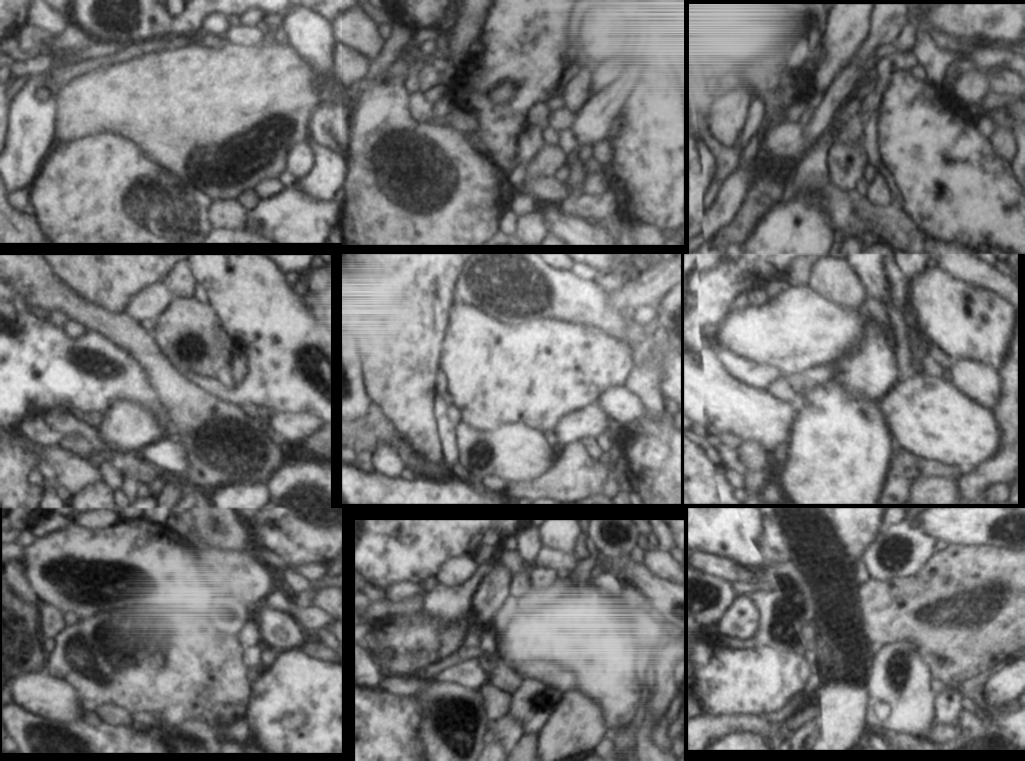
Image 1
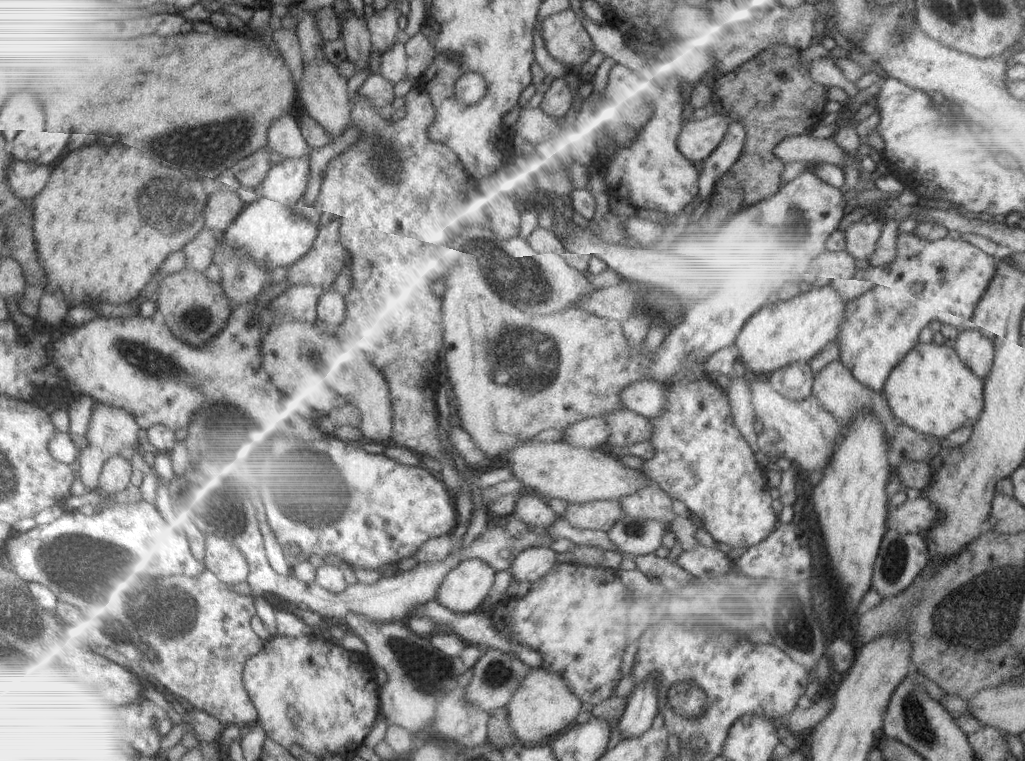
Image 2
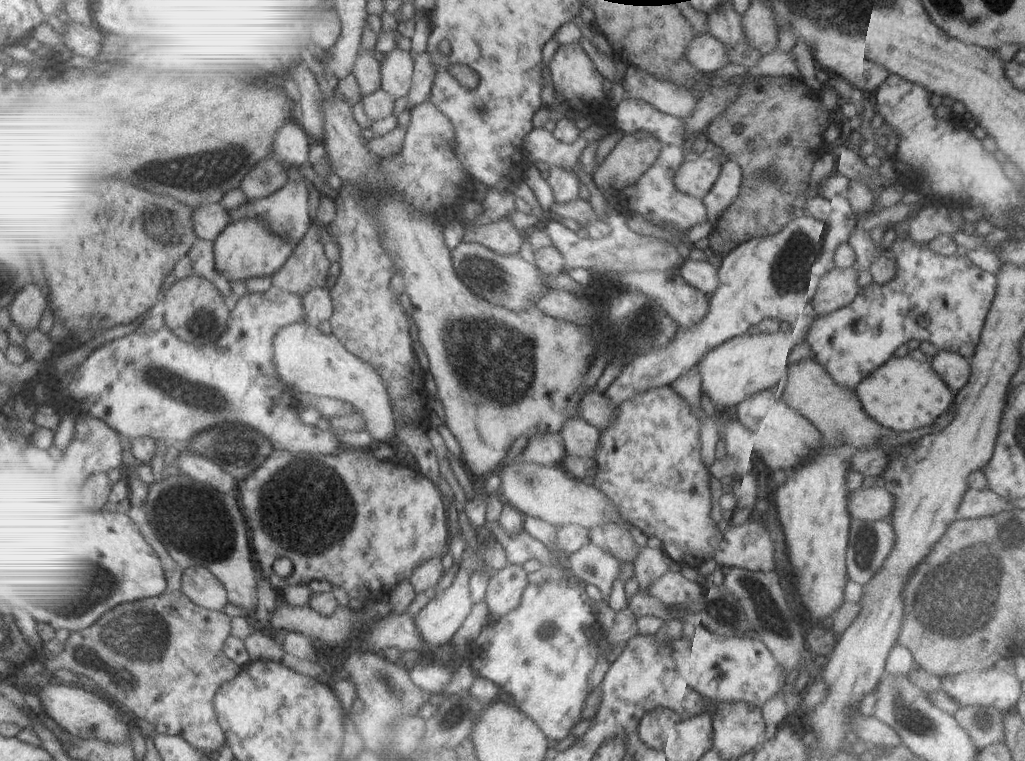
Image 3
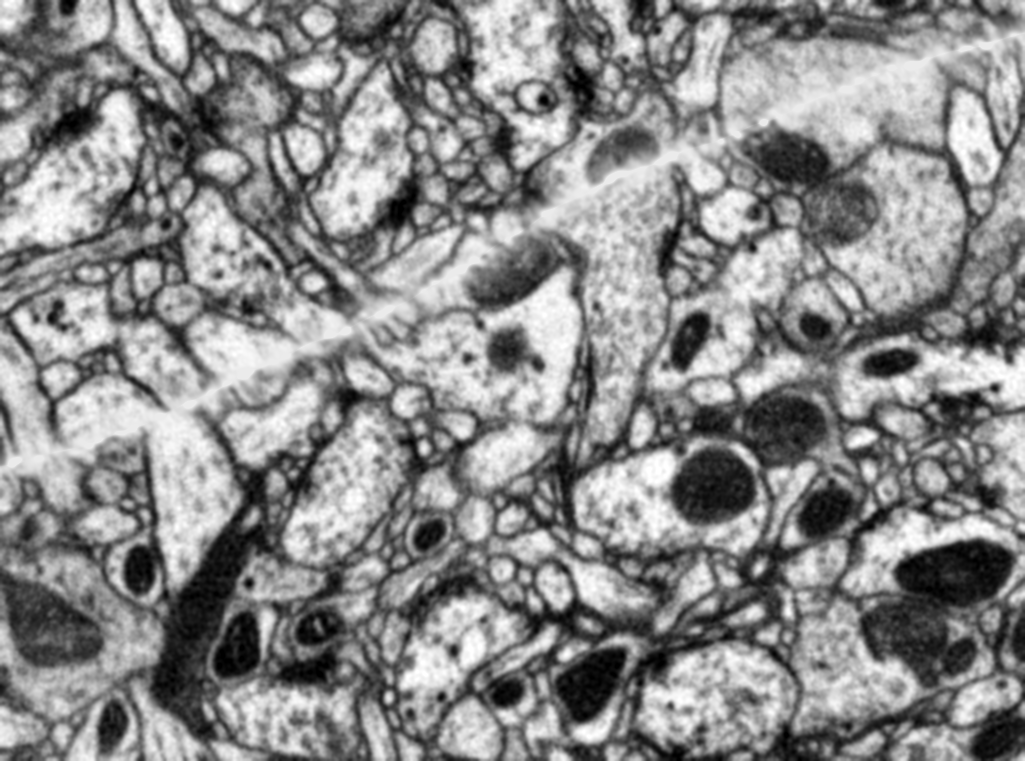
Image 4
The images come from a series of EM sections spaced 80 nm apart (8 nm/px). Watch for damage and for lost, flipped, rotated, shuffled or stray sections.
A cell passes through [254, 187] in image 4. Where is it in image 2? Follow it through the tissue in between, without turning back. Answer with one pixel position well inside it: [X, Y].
[773, 97]

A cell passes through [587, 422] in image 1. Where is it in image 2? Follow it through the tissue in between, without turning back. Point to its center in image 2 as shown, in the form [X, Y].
[591, 433]

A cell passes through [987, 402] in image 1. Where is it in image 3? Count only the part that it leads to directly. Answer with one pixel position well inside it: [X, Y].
[956, 370]

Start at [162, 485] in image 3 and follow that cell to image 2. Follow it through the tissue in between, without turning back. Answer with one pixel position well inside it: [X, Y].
[214, 502]

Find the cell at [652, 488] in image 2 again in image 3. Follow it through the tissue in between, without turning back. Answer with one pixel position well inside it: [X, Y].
[612, 537]

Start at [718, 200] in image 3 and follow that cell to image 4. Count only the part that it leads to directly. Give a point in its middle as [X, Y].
[281, 170]

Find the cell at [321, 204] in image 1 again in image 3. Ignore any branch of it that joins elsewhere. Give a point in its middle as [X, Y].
[247, 248]

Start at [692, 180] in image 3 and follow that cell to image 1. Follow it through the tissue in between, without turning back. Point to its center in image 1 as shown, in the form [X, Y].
[728, 117]

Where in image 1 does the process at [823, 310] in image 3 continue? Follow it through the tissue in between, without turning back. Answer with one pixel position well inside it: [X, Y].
[837, 281]

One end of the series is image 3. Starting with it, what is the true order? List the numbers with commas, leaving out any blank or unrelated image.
3, 2, 4, 1

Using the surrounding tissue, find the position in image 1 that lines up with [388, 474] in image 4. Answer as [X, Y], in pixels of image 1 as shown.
[639, 469]

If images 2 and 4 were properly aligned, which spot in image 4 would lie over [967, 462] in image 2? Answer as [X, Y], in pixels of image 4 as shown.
[67, 471]

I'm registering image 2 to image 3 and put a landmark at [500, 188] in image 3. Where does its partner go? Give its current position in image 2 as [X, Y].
[491, 181]

